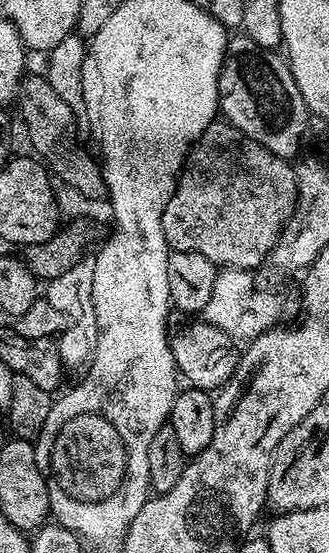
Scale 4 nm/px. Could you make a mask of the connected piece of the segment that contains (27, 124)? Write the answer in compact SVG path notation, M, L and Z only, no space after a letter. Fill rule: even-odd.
M27 76L22 79L21 85L18 87L17 90L17 103L18 102L19 102L19 114L21 117L23 117L23 126L25 129L27 129L27 136L31 140L32 148L36 150L36 151L35 150L32 151L34 151L34 153L38 155L38 157L42 159L42 161L46 163L48 167L51 167L54 170L54 166L55 166L56 171L54 170L54 173L57 175L57 178L58 178L57 173L59 173L59 178L61 181L64 182L65 185L72 186L72 188L75 189L77 193L84 194L84 196L87 198L102 199L105 194L105 187L103 184L100 171L96 169L96 167L94 170L94 168L91 167L90 164L87 162L75 162L75 113L76 111L73 109L73 107L70 106L69 104L65 104L65 100L61 100L61 96L57 96L57 92L51 87L50 84L47 83L46 77L43 76L39 76L39 78L30 78L30 76Z

